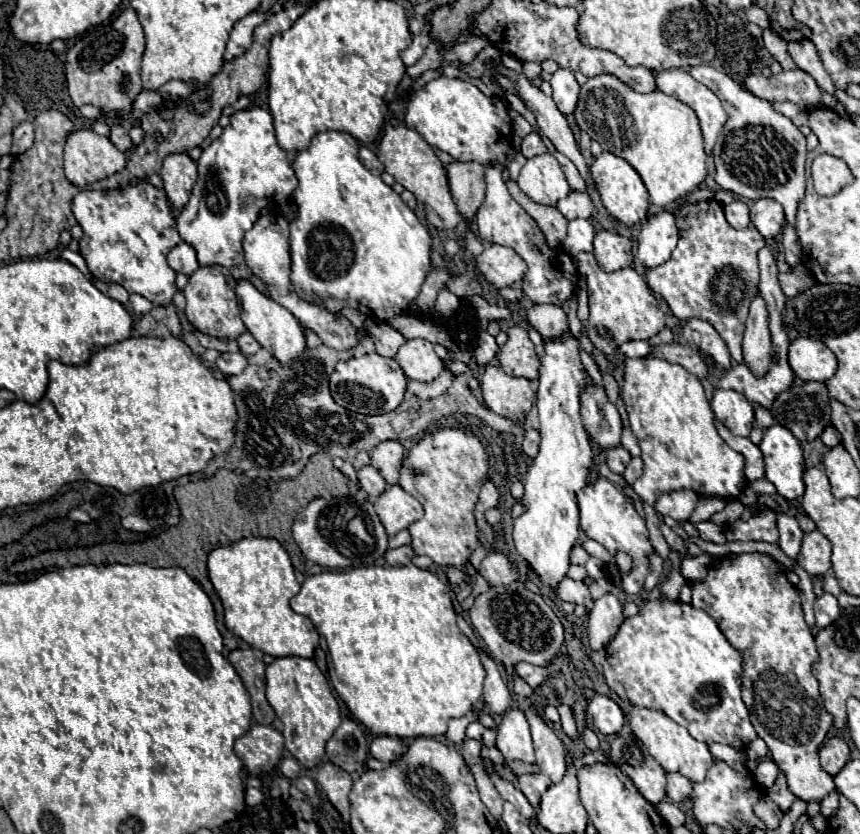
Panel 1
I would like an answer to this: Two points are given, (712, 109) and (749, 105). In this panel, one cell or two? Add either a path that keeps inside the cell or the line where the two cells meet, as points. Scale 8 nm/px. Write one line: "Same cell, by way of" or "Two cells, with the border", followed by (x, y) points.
Two cells, with the border (688, 70), (689, 74), (699, 84), (707, 86), (719, 98), (728, 114), (727, 123), (719, 134), (710, 159)

